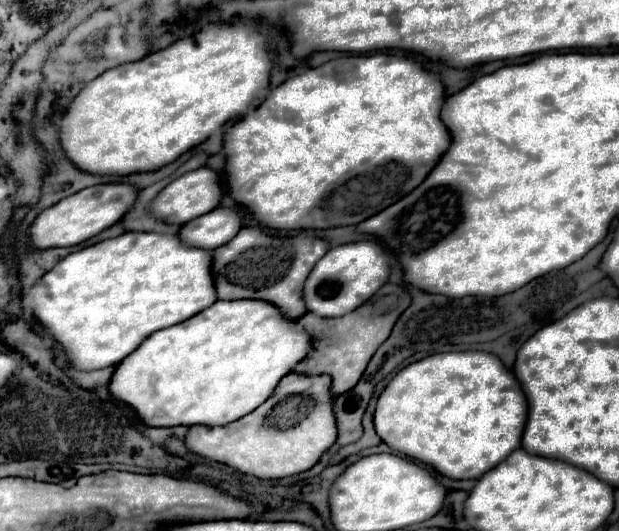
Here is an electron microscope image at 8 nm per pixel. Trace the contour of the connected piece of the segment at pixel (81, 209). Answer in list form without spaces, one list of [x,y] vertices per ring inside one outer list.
[[[102,183],[102,185],[86,187],[86,189],[78,191],[76,195],[62,199],[60,203],[42,211],[36,217],[36,221],[32,223],[32,227],[28,231],[32,247],[38,247],[38,249],[70,247],[70,245],[78,245],[82,241],[98,235],[100,231],[118,223],[132,209],[134,201],[138,199],[138,193],[140,193],[140,189],[136,189],[130,183]]]

